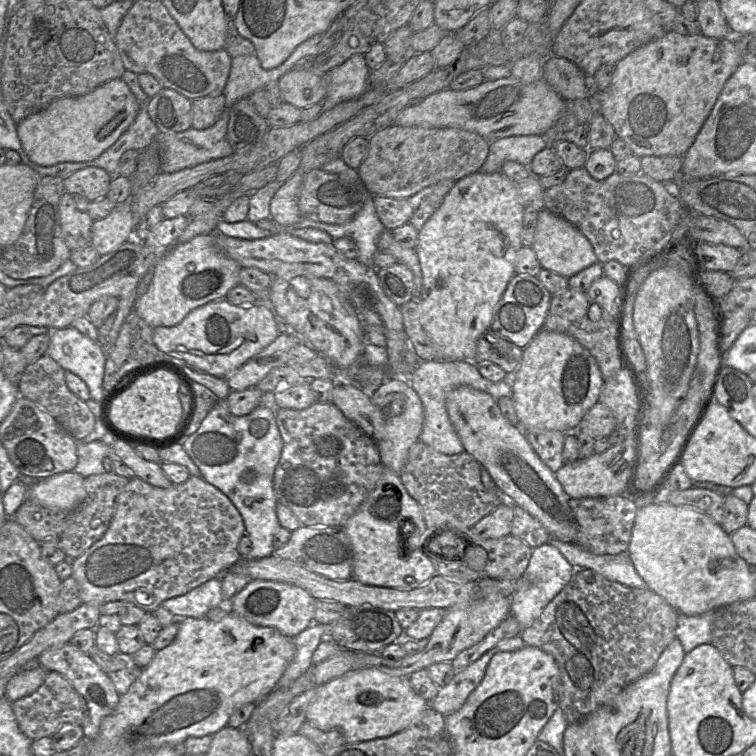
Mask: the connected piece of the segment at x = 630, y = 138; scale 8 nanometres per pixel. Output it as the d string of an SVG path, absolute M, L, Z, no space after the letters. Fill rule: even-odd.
M667 30L663 36L635 49L616 63L609 86L587 99L592 103L593 114L600 112L634 155L683 157L695 141L725 83L742 63L735 35L719 40L702 33L682 35Z

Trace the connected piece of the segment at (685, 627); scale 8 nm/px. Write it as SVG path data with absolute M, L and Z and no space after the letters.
M723 609L695 616L678 613L675 635L681 642L685 654L701 644L710 643L711 625L722 613Z

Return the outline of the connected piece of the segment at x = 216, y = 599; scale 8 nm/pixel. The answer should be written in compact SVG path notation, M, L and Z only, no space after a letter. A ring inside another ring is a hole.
M213 578L184 595L163 601L160 607L170 611L177 620L192 617L206 618L208 611L223 603L222 581Z

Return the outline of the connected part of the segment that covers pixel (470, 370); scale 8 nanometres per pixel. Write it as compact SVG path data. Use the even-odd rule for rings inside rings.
M423 361L409 376L409 384L421 400L424 410L424 423L419 441L446 455L464 452L463 444L457 435L447 413L446 395L460 386L470 386L491 395L495 400L512 396L512 386L505 380L491 382L481 376L473 361Z

